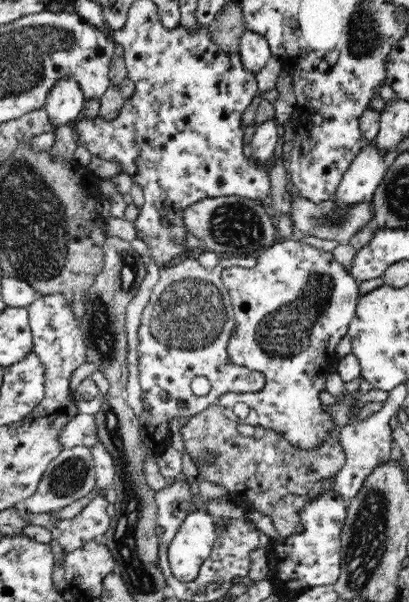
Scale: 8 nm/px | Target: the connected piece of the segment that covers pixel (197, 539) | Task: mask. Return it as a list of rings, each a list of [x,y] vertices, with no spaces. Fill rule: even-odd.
[[[190,511],[168,546],[173,575],[182,582],[193,581],[200,565],[210,556],[217,536],[216,524],[208,511]]]

